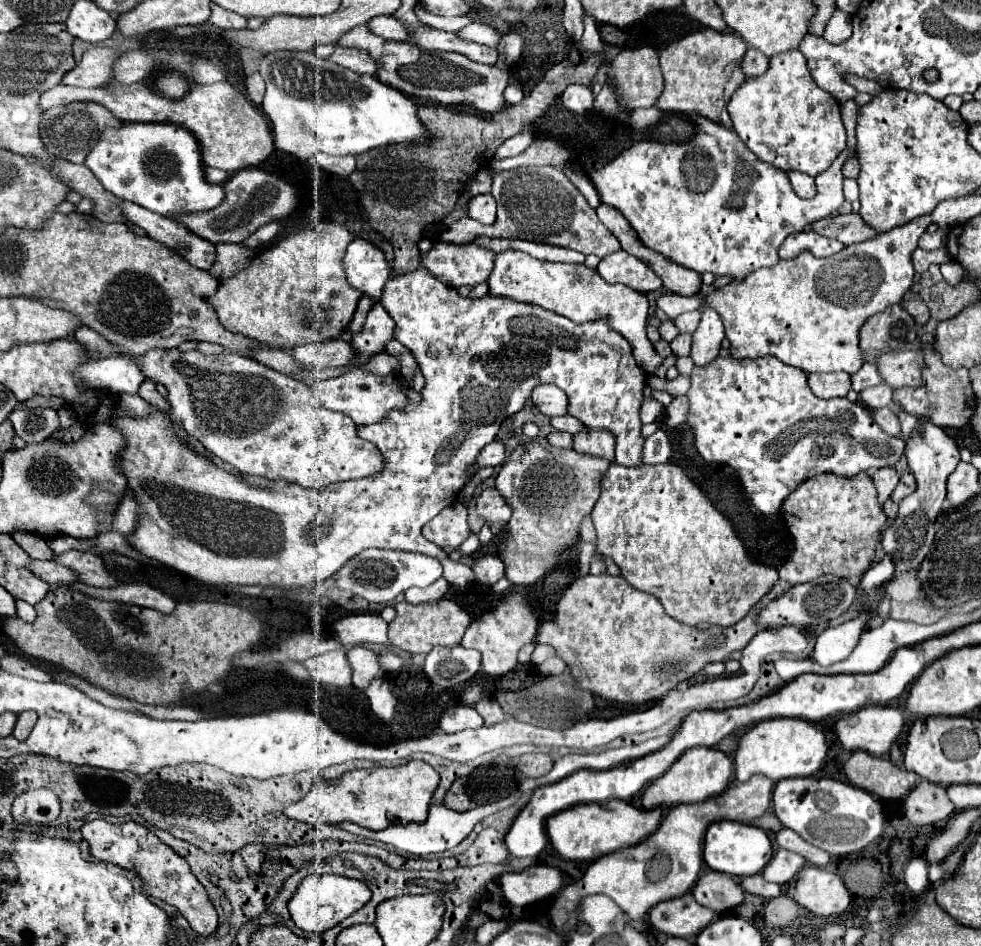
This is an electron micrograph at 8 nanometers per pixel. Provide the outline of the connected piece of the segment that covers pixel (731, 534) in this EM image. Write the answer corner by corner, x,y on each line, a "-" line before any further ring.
612,462
610,468
606,470
606,474
602,476
602,482
600,482
600,488
602,488
602,494
592,510
592,522
594,522
594,528
596,528
596,534
598,534
598,552
604,554
604,556
610,556
616,566
620,568
620,576
624,580
628,580
628,584
632,584
634,588
642,590
642,592
648,592
652,596
656,596
666,614
672,616
674,620
678,622
686,622
690,626
696,626
700,622
706,622
706,624
718,624
718,626
732,626
736,622
740,622
748,612
750,608
754,608
774,586
776,582
780,580
778,578
778,570
768,566
768,564
762,564
762,562
756,562
752,558
746,556
746,548
742,548
742,542
740,538
736,536
732,524
712,506
712,502
702,494
702,490
682,472
680,466
676,464
640,464
640,466
622,466
622,464
616,464

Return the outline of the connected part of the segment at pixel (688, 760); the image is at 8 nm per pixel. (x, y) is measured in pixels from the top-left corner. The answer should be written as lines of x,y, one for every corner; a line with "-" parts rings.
706,746
690,748
672,764
672,768
666,774
662,774
644,790
642,806
650,810
656,806
676,806
684,802
708,800
712,796
722,794
728,788
730,776
732,776
732,760
724,752

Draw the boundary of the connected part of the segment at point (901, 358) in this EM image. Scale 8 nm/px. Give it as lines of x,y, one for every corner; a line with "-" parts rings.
886,352
876,358
876,366
890,388
916,388
922,382
922,352

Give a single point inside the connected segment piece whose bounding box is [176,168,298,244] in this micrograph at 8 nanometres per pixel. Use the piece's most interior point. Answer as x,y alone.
253,198

